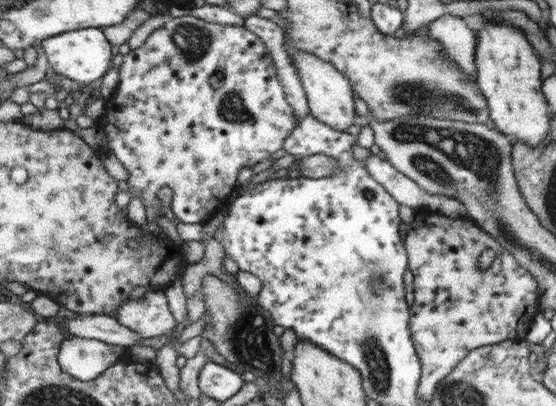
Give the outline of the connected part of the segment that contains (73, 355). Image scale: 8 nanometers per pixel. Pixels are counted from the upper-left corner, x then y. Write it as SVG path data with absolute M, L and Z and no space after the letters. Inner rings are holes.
M68 336L61 346L59 363L74 378L95 381L114 366L126 349L126 346L106 344L95 338Z

